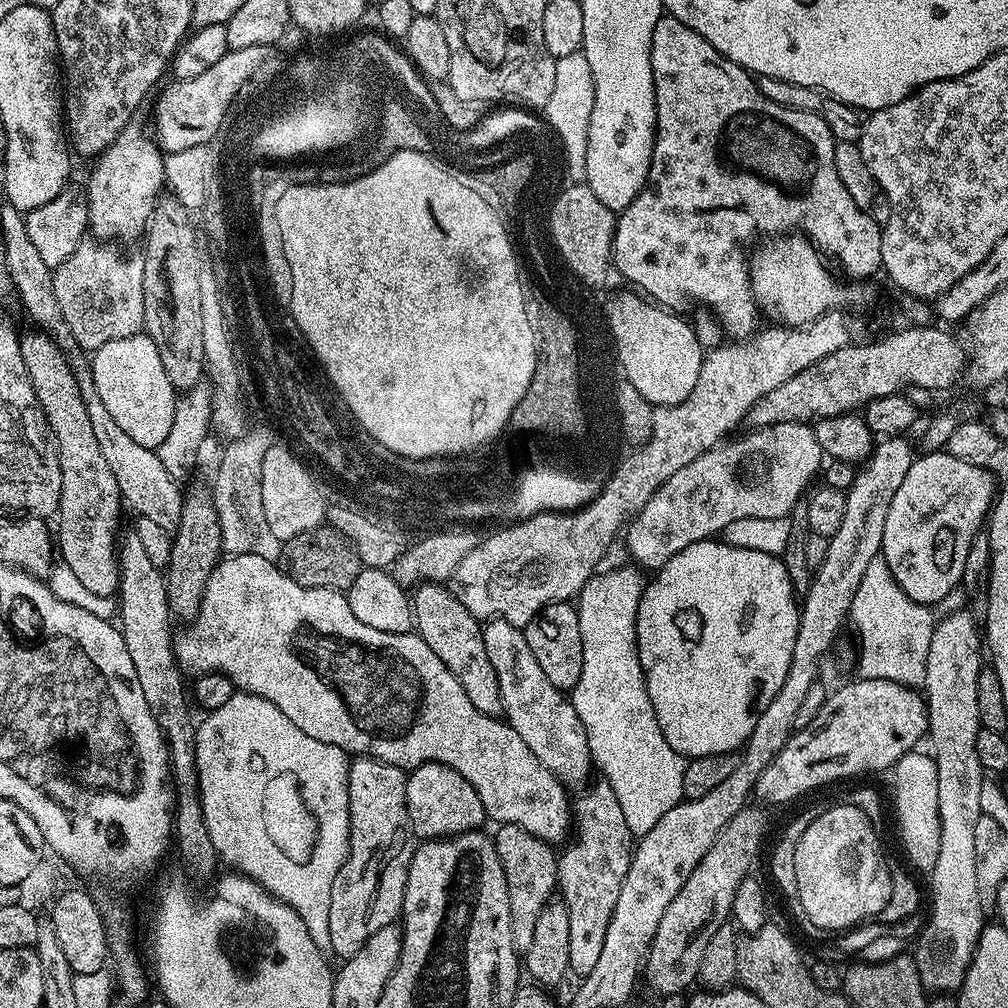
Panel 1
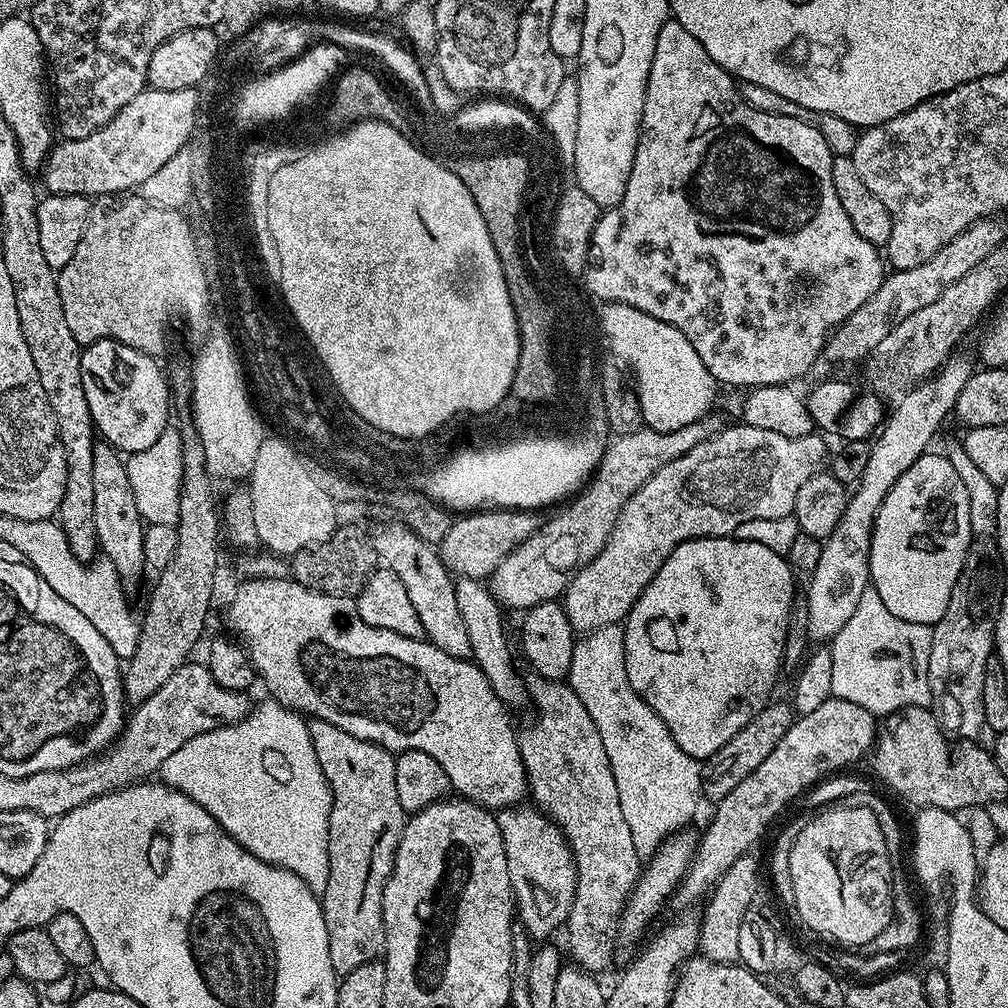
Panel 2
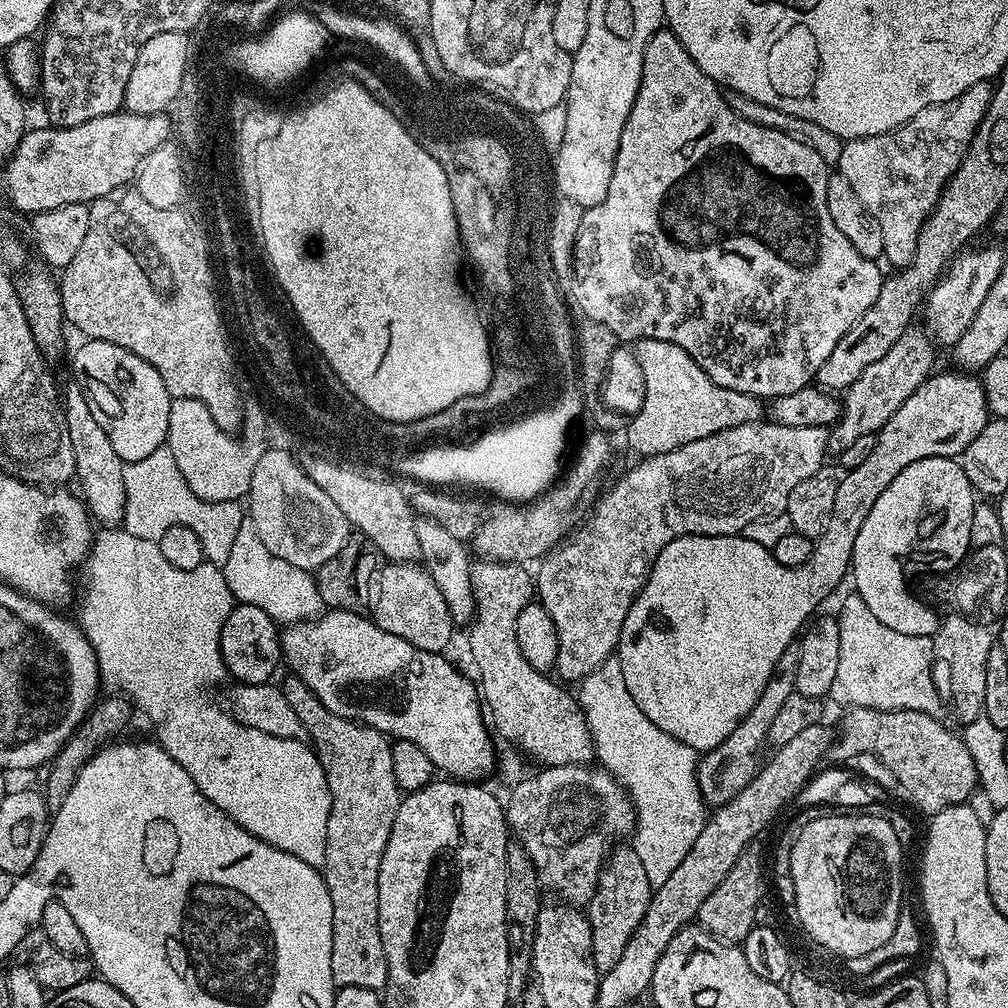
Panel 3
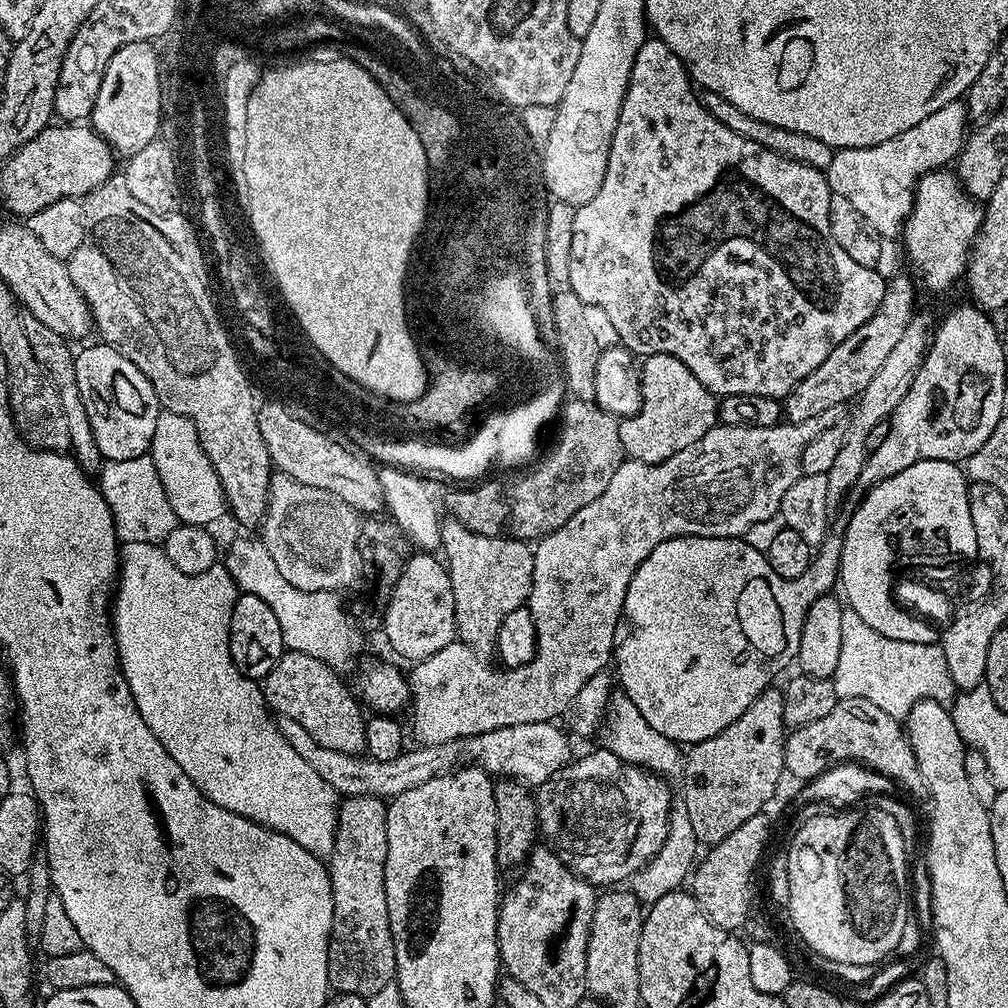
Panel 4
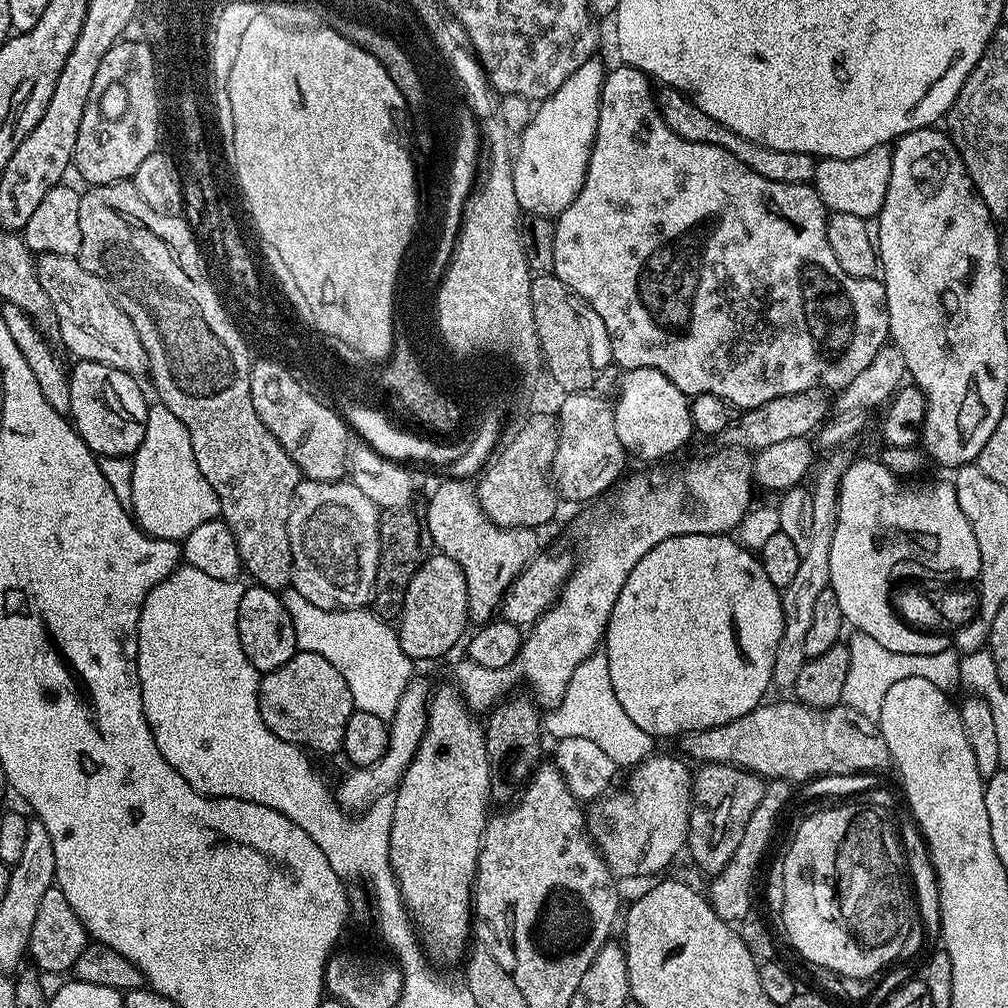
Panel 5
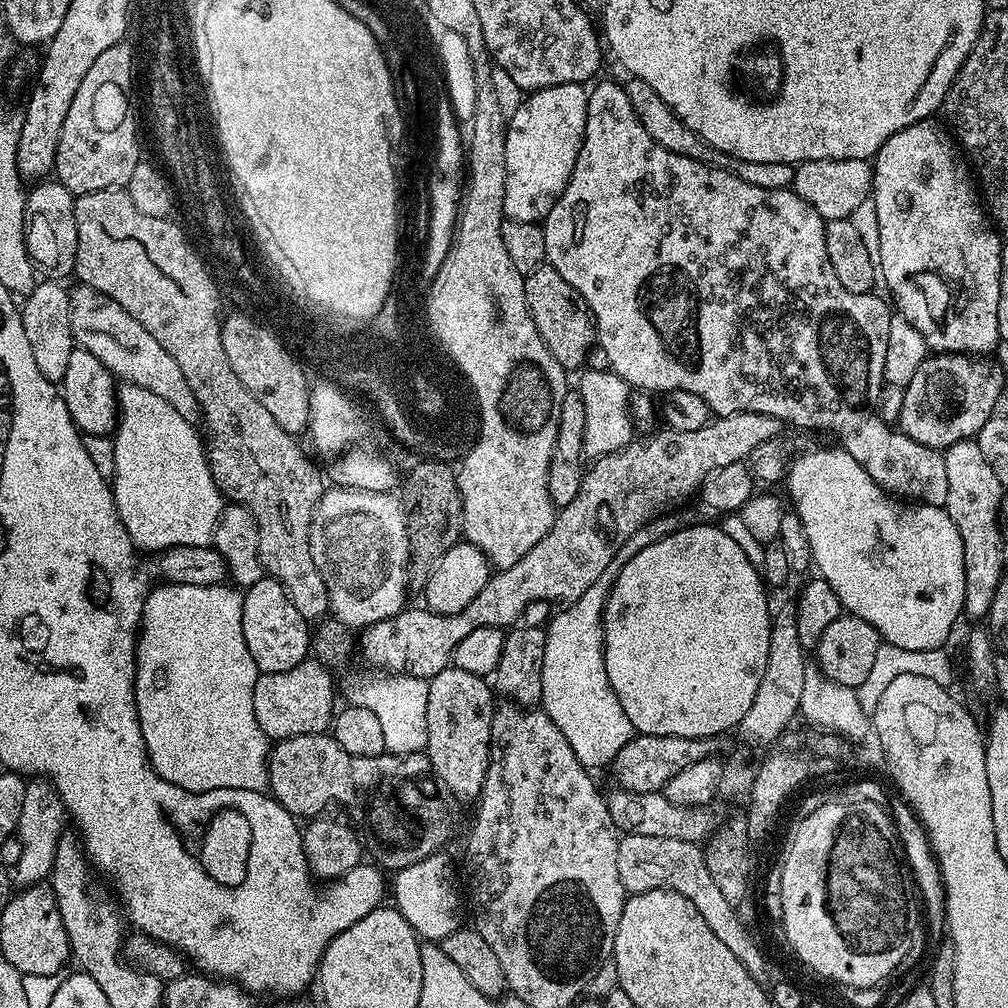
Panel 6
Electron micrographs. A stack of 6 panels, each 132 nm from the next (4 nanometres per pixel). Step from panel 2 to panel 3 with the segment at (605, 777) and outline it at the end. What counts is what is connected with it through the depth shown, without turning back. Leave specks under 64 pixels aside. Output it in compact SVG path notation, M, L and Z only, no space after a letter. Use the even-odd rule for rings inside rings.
M483 558L477 559L475 563L471 565L472 570L472 593L474 594L474 598L476 599L476 614L472 617L470 621L470 627L467 629L468 632L468 652L470 655L472 655L472 660L474 663L476 663L476 672L478 675L480 675L480 680L478 679L478 691L482 697L483 703L486 705L486 712L487 715L490 717L491 723L494 725L496 723L496 728L498 731L501 732L502 735L505 736L506 739L509 740L509 745L515 746L521 753L527 754L529 752L530 755L533 756L534 759L537 760L537 765L540 766L547 766L550 768L553 768L554 766L566 766L567 764L587 764L591 765L593 763L594 757L596 755L596 747L594 746L594 742L592 741L592 735L590 734L590 726L586 722L586 718L584 717L584 711L580 709L580 701L577 699L575 695L572 696L570 693L567 692L565 685L563 683L557 682L551 675L545 674L543 672L539 672L538 670L534 670L534 666L530 666L530 662L526 662L526 658L522 658L522 650L518 647L518 634L516 631L518 630L518 614L522 614L522 610L527 606L527 604L533 603L534 600L534 576L533 573L530 571L527 572L529 569L525 567L523 564L507 564L506 562L498 562L497 560L486 560ZM631 846L613 847L600 870L600 881L596 883L594 894L586 905L588 925L592 931L592 957L597 972L608 972L610 966L615 966L618 958L622 958L622 950L626 950L630 934L638 930L646 914L646 906L652 900L653 891L650 878L646 878L646 870L642 870L636 849Z

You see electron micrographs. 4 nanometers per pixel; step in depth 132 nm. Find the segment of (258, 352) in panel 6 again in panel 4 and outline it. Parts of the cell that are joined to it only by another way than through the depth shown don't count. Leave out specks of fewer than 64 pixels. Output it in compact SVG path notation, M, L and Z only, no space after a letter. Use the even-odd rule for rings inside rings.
M261 403L258 408L258 430L262 430L273 465L290 478L306 482L306 486L318 486L318 490L326 490L342 498L342 502L349 504L358 514L383 513L386 505L379 471L375 467L372 469L365 457L338 446L338 442L314 430L314 426L306 426L306 422L293 416L283 403L280 404Z

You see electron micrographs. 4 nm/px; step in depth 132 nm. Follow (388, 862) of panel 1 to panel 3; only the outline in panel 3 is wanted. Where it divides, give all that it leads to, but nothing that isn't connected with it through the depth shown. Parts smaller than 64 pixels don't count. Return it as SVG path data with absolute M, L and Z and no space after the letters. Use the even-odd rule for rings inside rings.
M289 675L288 681L282 684L284 693L286 694L286 702L290 702L294 714L298 714L298 722L302 722L305 737L310 741L310 747L315 752L318 762L322 766L322 770L326 774L326 782L330 790L330 814L324 821L324 862L322 865L322 875L328 893L330 894L330 902L334 910L334 922L332 923L332 949L330 950L330 970L332 971L332 981L337 988L345 988L346 986L362 986L368 990L380 992L388 984L388 959L386 958L386 950L382 946L382 930L378 930L378 870L382 866L382 854L386 850L386 842L390 838L390 830L394 826L394 818L398 814L398 806L402 799L402 793L398 782L394 778L394 758L392 757L392 744L389 737L383 732L374 730L370 726L360 724L357 720L347 720L338 714L334 714L334 710L326 710L326 706L322 706L322 702L310 690L310 686L306 686L306 682L302 682L297 676Z

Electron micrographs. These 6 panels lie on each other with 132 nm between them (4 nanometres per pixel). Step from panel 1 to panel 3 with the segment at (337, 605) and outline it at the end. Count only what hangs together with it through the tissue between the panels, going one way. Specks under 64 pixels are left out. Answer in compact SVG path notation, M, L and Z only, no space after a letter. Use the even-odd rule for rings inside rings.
M328 610L323 614L303 622L297 622L287 625L283 629L280 646L282 649L283 659L286 664L289 664L291 675L297 676L302 682L306 682L306 686L310 686L310 690L320 699L322 706L326 706L326 710L334 710L334 714L338 714L347 720L357 720L360 724L370 726L374 730L383 732L389 738L396 740L409 740L414 742L414 746L418 746L426 754L426 758L430 758L433 769L442 771L449 777L455 778L460 782L476 782L481 778L480 775L491 766L492 763L497 763L498 752L492 749L492 740L488 737L489 725L486 723L486 712L482 707L482 697L478 691L477 685L472 684L447 660L447 655L438 652L427 652L426 650L418 650L414 646L410 646L410 642L406 642L402 638L398 638L389 632L383 632L376 625L375 620L367 615L359 616L359 611L356 610Z

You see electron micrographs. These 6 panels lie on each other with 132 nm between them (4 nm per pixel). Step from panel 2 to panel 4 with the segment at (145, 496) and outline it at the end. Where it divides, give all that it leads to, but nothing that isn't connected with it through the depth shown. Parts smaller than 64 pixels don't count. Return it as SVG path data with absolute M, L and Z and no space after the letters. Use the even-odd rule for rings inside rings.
M151 455L107 461L98 474L98 487L110 506L116 535L121 541L159 545L176 528L176 514L166 498Z

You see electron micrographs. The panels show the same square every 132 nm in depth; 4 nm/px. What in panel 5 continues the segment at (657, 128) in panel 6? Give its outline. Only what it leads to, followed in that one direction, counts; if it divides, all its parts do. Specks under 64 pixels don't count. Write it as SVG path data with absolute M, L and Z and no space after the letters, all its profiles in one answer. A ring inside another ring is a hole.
M661 87L655 93L655 97L656 107L660 109L660 117L666 122L666 126L670 126L670 130L674 130L674 134L692 142L718 146L722 150L734 154L734 158L738 158L740 162L750 166L750 170L754 170L756 174L762 174L762 178L770 178L770 182L812 184L815 181L817 157L801 152L770 150L766 146L750 142L746 138L734 134L734 130L722 126L722 122L714 122L714 118L710 118L710 114L704 114L702 110L698 110L698 106L677 88Z

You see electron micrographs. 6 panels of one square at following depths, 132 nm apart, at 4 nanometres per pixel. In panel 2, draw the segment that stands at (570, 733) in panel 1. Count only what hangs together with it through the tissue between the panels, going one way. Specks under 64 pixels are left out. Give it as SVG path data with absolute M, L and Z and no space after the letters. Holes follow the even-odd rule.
M460 578L455 581L455 587L458 611L462 614L462 622L466 622L466 635L470 637L471 659L480 665L494 694L498 694L503 704L515 706L523 700L525 703L526 680L516 673L516 664L512 661L512 648L508 645L508 632L504 629L505 613L502 606L481 581Z

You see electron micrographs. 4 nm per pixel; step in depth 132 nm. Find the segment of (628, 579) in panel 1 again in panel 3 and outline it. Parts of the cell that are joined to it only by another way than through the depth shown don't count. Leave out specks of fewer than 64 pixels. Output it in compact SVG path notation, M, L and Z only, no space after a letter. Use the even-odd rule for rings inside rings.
M609 658L602 661L593 672L586 674L584 679L579 681L578 688L580 709L584 711L596 747L595 759L599 767L605 768L624 787L636 811L631 847L636 849L638 859L642 862L642 870L646 870L646 878L650 878L653 889L660 888L662 882L666 882L666 878L670 878L670 874L678 870L682 858L690 854L690 846L694 846L698 834L702 834L706 805L700 797L696 781L698 753L686 742L678 742L678 738L658 730L658 726L654 726L654 722L650 722L650 718L646 718L646 714L638 710L638 702L634 702L634 697L626 687L626 678L622 678L619 659Z

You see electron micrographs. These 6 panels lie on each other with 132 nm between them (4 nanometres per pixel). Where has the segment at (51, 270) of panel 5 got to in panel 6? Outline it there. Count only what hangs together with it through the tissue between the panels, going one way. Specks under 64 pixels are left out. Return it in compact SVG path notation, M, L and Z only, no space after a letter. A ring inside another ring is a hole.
M76 286L76 289L71 289L70 295L72 338L79 347L94 354L94 358L107 366L117 381L142 386L150 390L150 394L158 394L158 398L170 402L170 406L174 406L174 410L178 410L188 424L196 426L201 423L200 407L194 392L190 390L190 382L186 382L186 374L182 374L178 362L166 354L162 342L158 342L158 338L154 338L154 334L150 334L138 318L93 288Z

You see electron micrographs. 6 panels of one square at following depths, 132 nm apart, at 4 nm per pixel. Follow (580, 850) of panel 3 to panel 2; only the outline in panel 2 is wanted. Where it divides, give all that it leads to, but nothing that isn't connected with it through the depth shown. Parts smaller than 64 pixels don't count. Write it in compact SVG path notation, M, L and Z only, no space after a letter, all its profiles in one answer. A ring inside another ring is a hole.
M524 807L501 808L495 818L498 830L502 830L502 846L506 846L515 915L533 941L544 942L568 923L576 889L576 863L559 826L535 807Z

